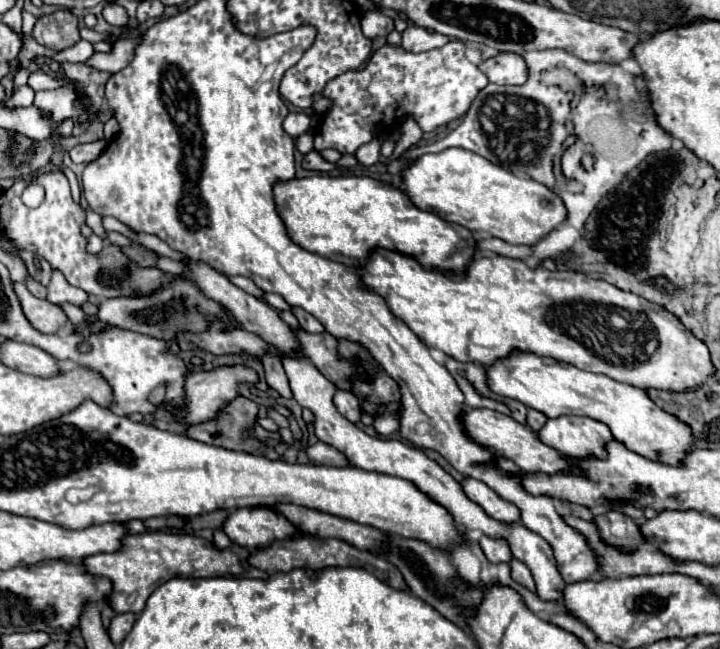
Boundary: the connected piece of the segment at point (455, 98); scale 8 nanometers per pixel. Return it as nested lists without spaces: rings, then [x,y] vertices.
[[[450,41],[440,49],[418,55],[402,47],[384,45],[370,57],[364,69],[344,73],[326,85],[324,95],[330,97],[334,105],[314,133],[314,149],[356,153],[360,145],[372,139],[372,127],[394,129],[412,115],[422,131],[432,131],[464,115],[476,95],[488,85],[486,75],[466,59],[464,51],[462,41]]]

